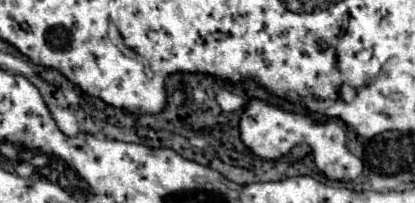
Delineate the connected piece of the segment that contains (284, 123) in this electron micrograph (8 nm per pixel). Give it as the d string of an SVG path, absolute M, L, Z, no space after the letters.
M251 100L245 106L245 112L239 122L241 140L249 146L257 156L265 160L277 160L285 156L295 144L309 144L315 154L315 164L319 170L331 180L353 180L363 172L363 162L351 154L346 147L346 134L343 126L336 119L331 122L315 122L309 116L297 116L291 112L283 112L275 106L269 106L261 100Z

